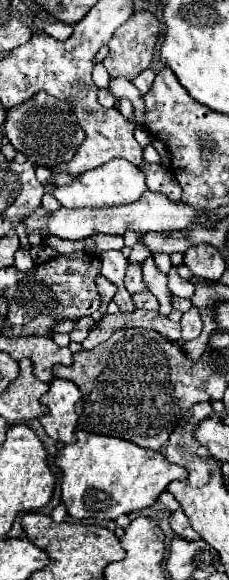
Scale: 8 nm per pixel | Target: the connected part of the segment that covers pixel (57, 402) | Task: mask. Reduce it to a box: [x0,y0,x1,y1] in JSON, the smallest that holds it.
[39,379,81,443]

